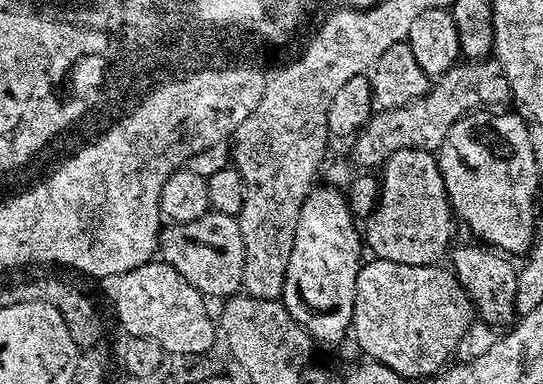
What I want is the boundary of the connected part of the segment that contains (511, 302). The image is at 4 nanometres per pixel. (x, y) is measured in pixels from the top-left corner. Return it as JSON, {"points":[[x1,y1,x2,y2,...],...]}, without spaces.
{"points":[[468,242,461,243,458,247,456,244,452,248,451,270,471,297,480,322,490,323,498,329,508,328,517,315,518,264,516,262,513,264,514,256,510,252,493,247,489,243]]}

